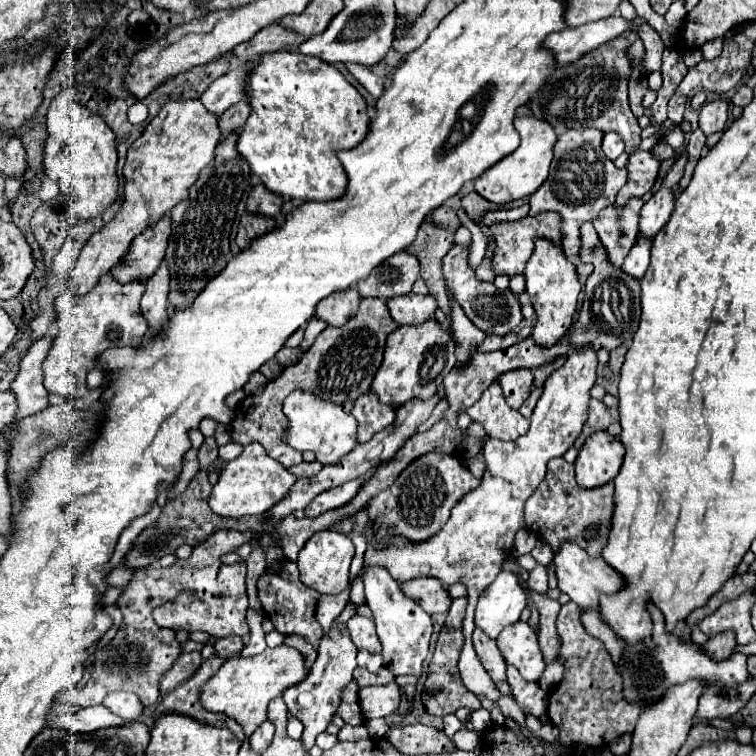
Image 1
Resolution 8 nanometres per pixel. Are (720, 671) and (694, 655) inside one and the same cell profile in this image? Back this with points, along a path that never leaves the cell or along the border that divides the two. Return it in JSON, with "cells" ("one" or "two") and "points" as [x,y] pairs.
{"cells":"one","points":[[706,664]]}

